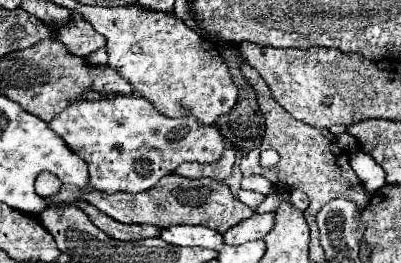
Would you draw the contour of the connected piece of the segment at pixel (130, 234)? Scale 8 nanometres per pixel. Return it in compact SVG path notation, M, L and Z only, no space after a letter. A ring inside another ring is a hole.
M77 202L77 206L109 238L115 238L115 240L143 240L143 238L151 238L151 236L159 234L159 228L155 228L155 226L137 226L137 224L117 222L117 220L109 218L107 214L101 214L95 206L91 206L87 202Z

